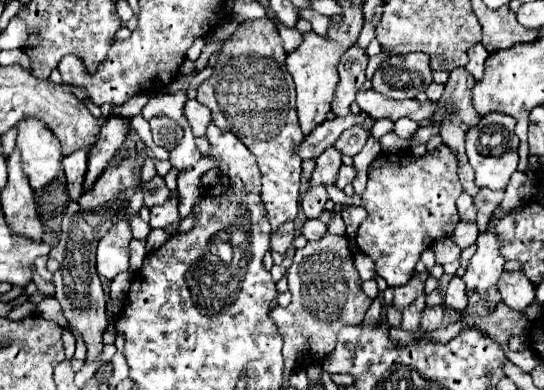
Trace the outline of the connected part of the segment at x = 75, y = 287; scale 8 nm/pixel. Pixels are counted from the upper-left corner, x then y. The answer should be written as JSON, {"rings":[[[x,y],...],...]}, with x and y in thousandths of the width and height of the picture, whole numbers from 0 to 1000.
{"rings":[[[246,400],[232,405],[217,426],[206,426],[199,436],[191,436],[191,446],[169,477],[169,487],[154,492],[147,503],[147,513],[125,518],[125,528],[118,538],[118,554],[114,554],[110,615],[92,646],[92,656],[110,672],[110,687],[99,697],[99,713],[96,713],[99,728],[103,728],[99,764],[114,779],[125,831],[151,856],[151,867],[162,887],[158,928],[176,923],[180,908],[188,903],[191,882],[188,882],[188,846],[169,846],[165,836],[158,836],[151,805],[154,800],[173,805],[176,810],[173,826],[184,826],[184,821],[195,826],[199,821],[199,810],[195,810],[195,764],[191,764],[188,723],[184,723],[180,697],[176,697],[176,631],[180,631],[184,610],[217,564],[224,564],[232,554],[232,523],[235,523],[235,513],[246,497],[254,472],[257,472],[257,431],[250,426]]]}

